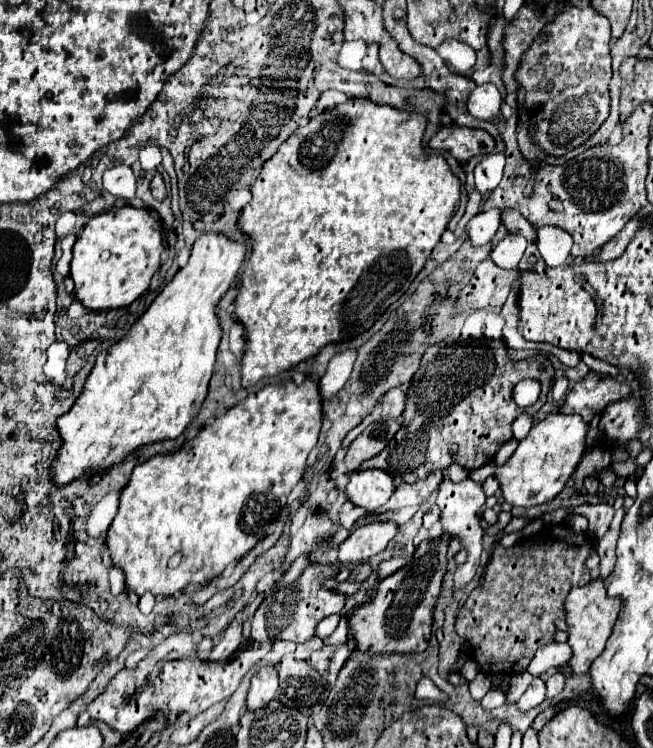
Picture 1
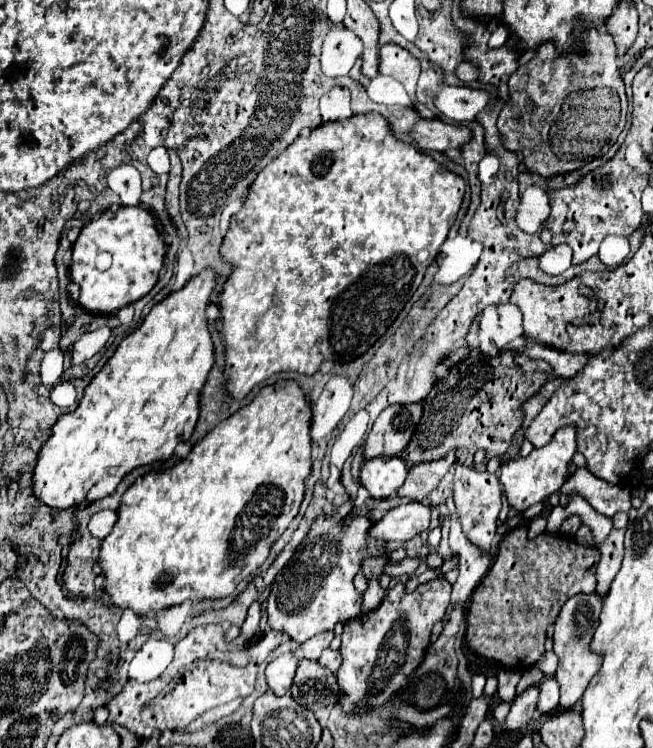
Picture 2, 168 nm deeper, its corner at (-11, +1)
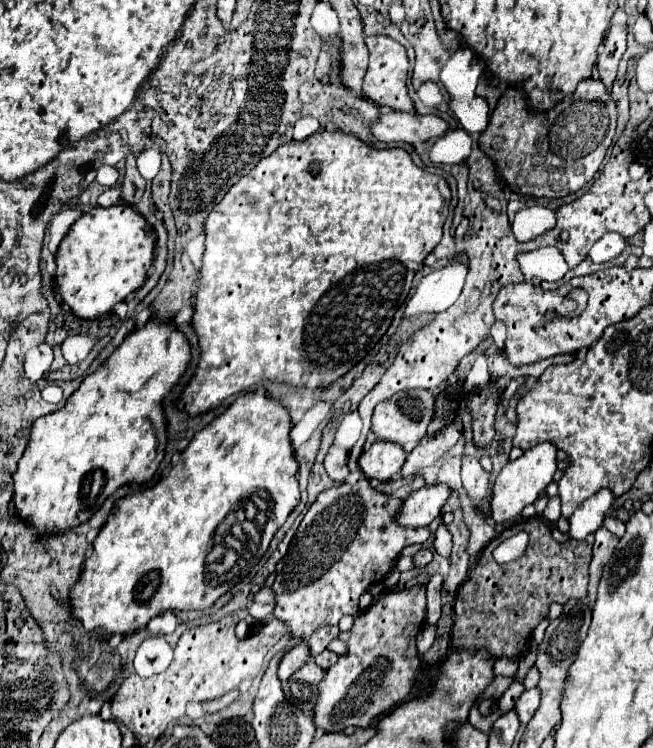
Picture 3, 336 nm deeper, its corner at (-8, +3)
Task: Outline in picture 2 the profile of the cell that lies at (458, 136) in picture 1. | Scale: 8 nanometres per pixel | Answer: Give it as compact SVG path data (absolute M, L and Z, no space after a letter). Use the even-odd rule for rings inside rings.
M435 118L415 122L415 130L411 130L411 136L421 150L445 152L449 148L461 148L465 142L469 142L471 130L463 124L451 124Z

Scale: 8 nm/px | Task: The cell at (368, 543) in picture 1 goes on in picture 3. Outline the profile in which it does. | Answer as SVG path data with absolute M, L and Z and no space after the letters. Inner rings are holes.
M446 484L436 486L424 486L416 492L412 492L400 512L396 514L396 524L402 528L422 528L428 526L434 518L440 516L442 506L446 504L450 496L450 488Z

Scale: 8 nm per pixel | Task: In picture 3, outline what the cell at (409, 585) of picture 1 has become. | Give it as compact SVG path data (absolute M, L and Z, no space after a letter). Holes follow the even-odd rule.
M426 586L386 590L368 610L358 614L352 630L338 636L348 646L348 654L340 656L318 684L320 696L314 708L314 724L326 732L338 732L348 726L366 728L378 716L388 714L394 706L404 702L420 666L416 636L424 620Z

